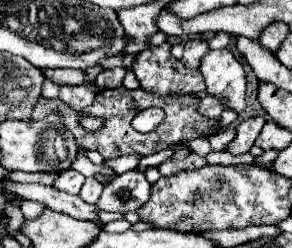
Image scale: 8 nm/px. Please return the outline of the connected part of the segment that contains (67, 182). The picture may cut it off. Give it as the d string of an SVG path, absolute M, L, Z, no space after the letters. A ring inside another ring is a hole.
M68 168L68 170L64 170L56 180L54 180L54 188L58 188L58 190L62 190L62 192L70 192L70 194L78 194L80 192L80 188L82 188L82 184L84 184L84 176L80 174L80 172L76 172L76 170L72 170L72 168Z

